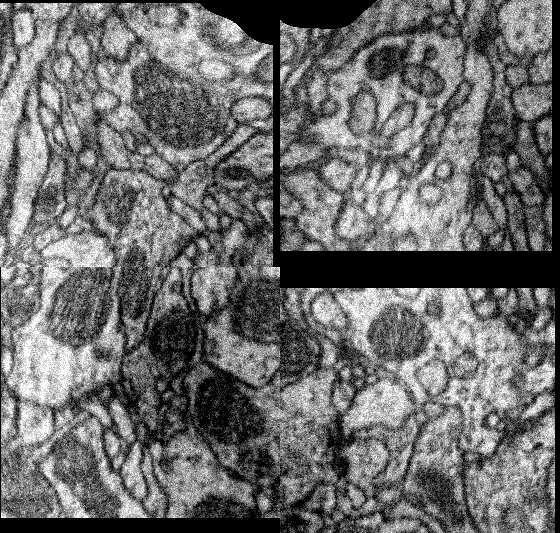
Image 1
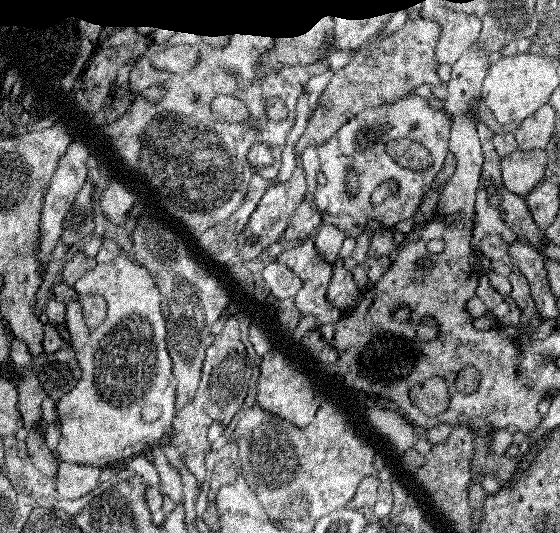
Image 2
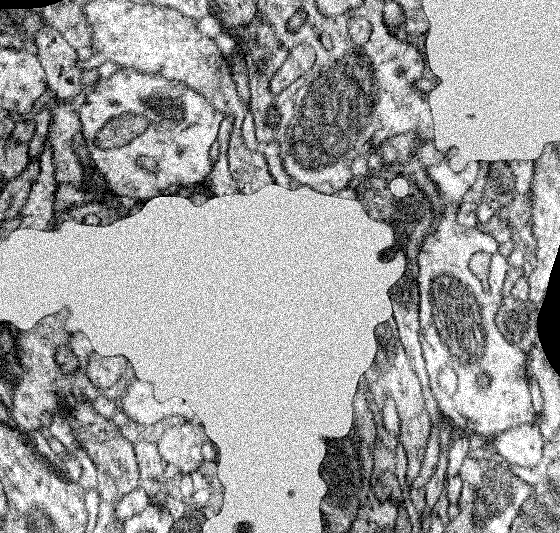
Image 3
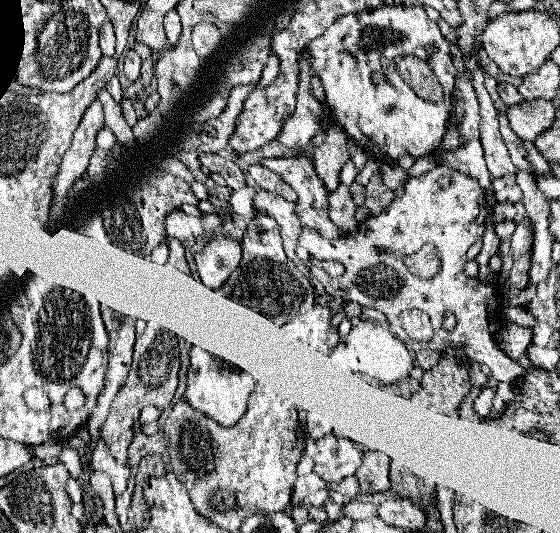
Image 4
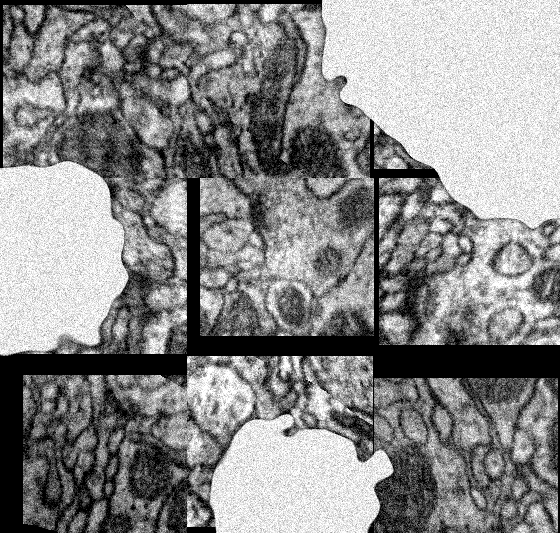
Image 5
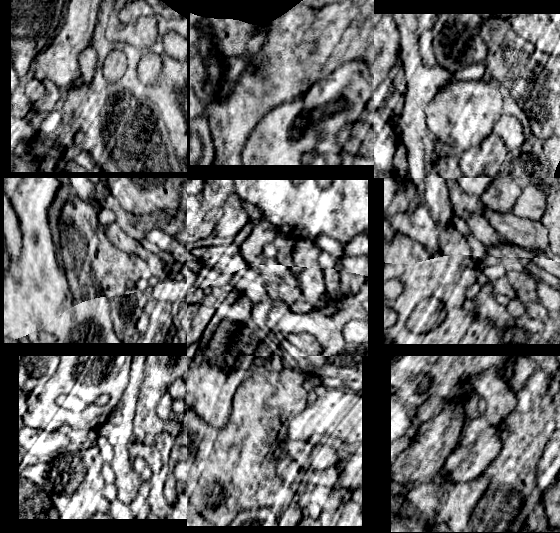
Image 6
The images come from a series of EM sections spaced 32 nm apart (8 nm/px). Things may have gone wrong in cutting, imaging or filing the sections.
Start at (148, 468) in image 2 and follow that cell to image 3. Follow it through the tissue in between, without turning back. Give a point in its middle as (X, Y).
(457, 450)

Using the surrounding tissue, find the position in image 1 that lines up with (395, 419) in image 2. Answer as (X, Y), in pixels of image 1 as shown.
(401, 393)

